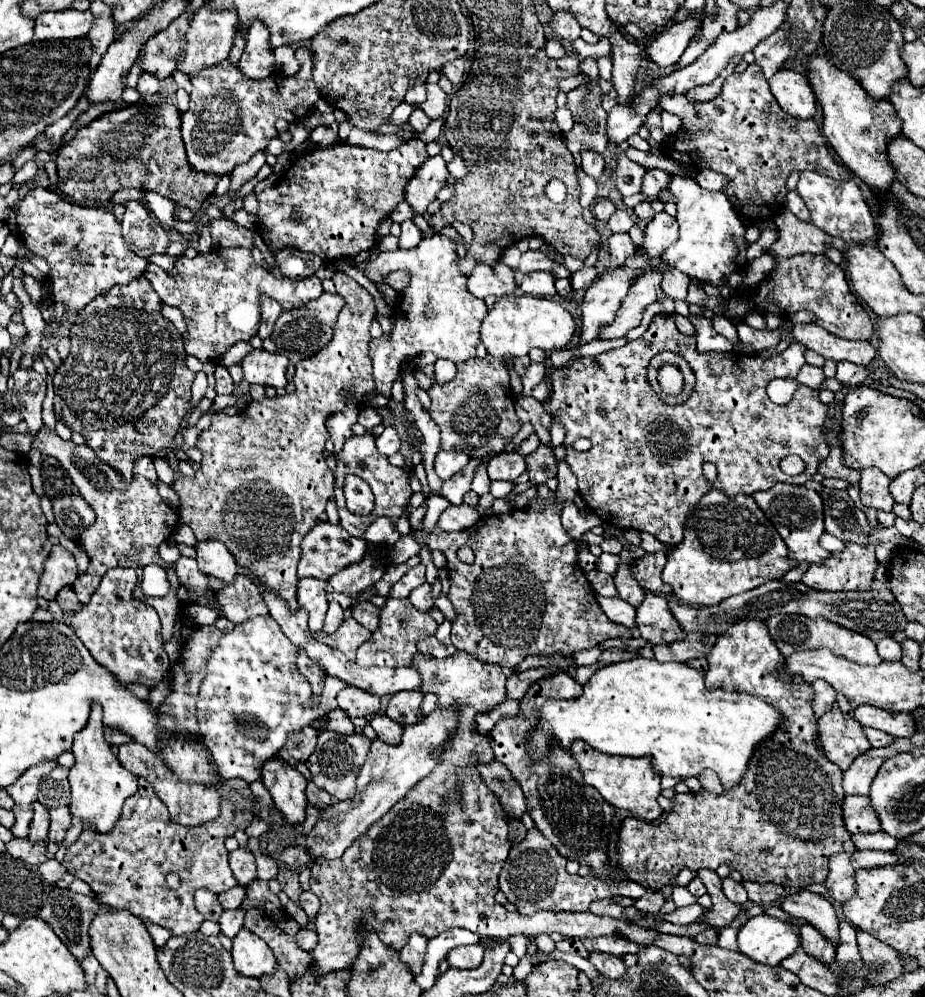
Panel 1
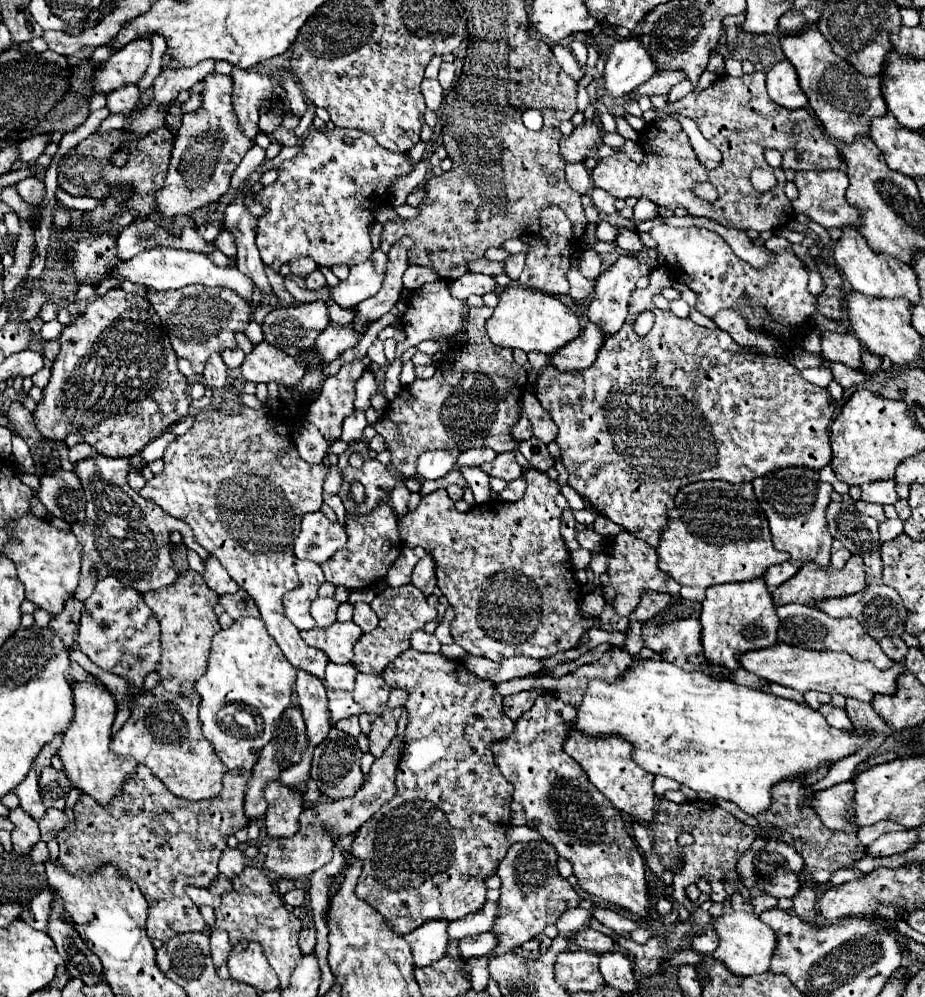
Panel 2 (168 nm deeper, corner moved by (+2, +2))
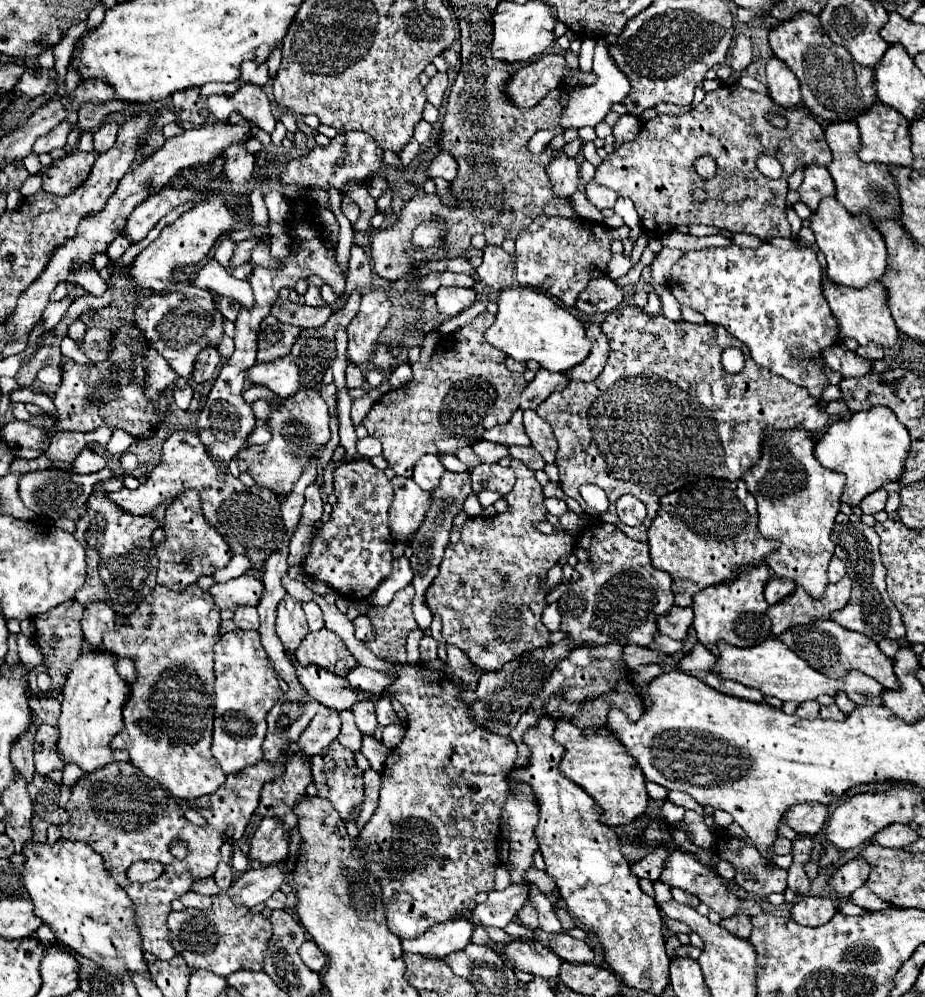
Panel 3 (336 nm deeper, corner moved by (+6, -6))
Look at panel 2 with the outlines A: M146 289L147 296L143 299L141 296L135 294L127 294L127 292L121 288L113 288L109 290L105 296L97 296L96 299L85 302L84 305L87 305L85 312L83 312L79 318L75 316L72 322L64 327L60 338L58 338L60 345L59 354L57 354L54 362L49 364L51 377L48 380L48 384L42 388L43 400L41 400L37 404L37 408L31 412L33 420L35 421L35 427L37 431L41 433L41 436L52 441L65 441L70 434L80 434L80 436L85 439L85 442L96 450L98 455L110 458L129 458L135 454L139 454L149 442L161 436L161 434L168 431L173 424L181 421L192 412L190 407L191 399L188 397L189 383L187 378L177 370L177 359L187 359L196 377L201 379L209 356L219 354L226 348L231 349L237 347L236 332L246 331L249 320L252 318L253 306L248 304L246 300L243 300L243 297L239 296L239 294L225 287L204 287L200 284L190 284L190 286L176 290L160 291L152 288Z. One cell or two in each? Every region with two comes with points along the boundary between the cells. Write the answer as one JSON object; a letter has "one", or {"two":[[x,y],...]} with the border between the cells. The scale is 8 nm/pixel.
{"A":{"two":[[144,299],[161,321],[174,354],[178,358]]}}

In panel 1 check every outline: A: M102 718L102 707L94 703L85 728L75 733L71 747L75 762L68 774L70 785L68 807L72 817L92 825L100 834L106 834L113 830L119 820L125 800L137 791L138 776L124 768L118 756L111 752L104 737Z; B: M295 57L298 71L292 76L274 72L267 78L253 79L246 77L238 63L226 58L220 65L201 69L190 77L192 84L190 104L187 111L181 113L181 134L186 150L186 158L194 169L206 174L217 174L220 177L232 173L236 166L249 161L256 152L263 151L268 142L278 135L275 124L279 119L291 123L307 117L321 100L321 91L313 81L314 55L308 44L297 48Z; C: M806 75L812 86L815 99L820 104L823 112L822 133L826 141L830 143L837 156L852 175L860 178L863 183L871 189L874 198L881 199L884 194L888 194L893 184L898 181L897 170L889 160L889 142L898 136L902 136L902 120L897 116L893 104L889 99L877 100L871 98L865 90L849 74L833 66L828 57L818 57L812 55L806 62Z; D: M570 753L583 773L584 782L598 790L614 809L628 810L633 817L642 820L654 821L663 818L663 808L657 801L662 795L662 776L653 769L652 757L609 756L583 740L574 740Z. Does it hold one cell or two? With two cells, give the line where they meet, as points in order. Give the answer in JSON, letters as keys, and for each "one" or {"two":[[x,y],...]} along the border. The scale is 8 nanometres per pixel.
{"A":"one","B":"one","C":"one","D":"one"}

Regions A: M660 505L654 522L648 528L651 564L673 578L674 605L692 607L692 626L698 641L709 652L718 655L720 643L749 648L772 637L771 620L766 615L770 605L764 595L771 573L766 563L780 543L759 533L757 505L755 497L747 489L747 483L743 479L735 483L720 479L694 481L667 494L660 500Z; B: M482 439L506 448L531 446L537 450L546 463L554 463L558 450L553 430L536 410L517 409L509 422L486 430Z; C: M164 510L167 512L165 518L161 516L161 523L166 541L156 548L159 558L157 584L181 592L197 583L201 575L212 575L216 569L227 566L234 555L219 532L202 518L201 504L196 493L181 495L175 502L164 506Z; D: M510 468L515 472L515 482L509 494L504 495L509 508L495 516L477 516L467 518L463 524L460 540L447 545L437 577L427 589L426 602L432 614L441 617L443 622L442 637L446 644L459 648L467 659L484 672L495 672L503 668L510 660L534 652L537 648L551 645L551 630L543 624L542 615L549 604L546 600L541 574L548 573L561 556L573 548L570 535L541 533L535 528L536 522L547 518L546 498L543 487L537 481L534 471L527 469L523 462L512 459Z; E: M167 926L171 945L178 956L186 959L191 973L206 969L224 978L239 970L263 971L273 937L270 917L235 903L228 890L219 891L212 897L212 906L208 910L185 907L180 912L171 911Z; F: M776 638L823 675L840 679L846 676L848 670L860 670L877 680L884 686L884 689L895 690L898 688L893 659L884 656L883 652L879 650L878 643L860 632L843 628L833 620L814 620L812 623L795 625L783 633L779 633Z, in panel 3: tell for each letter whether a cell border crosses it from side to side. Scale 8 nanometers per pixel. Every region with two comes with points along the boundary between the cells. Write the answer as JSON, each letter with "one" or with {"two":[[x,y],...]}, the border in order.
{"A":{"two":[[765,565],[760,564],[746,568],[734,579],[705,587],[693,597],[692,606]]},"B":{"two":[[522,411],[522,426],[530,444]]},"C":"one","D":"one","E":"one","F":"one"}

